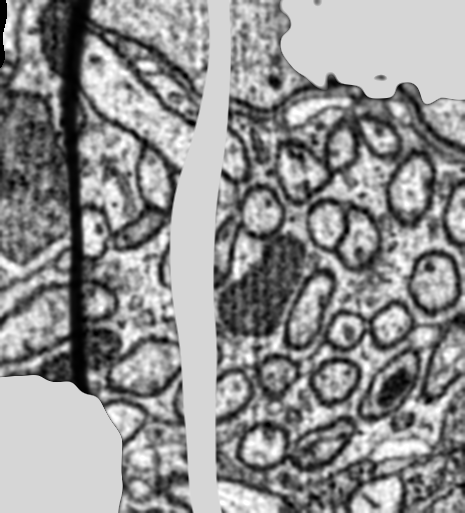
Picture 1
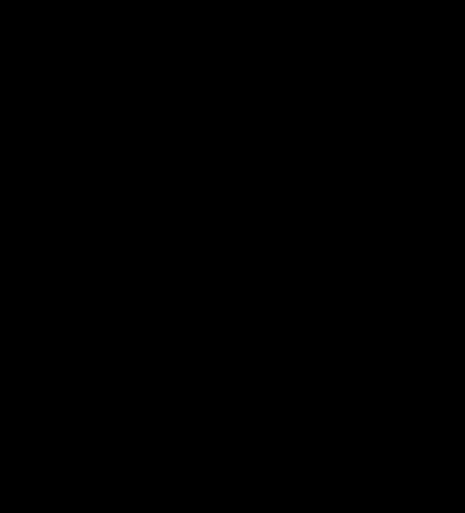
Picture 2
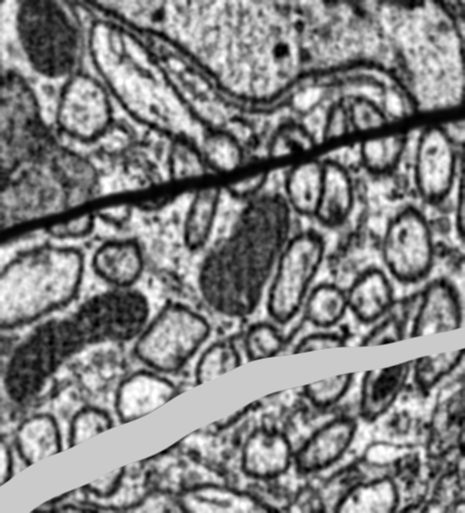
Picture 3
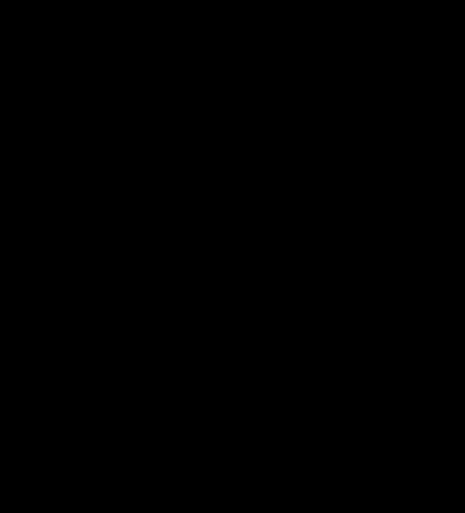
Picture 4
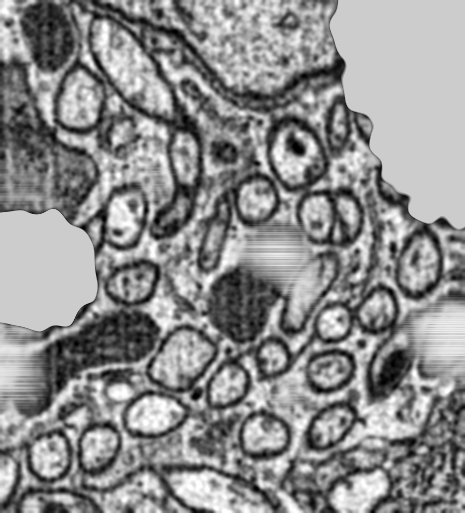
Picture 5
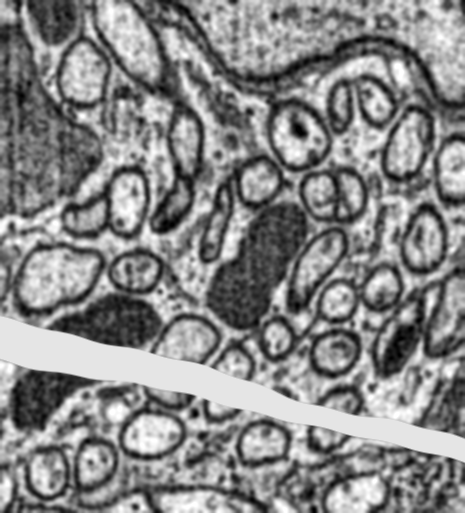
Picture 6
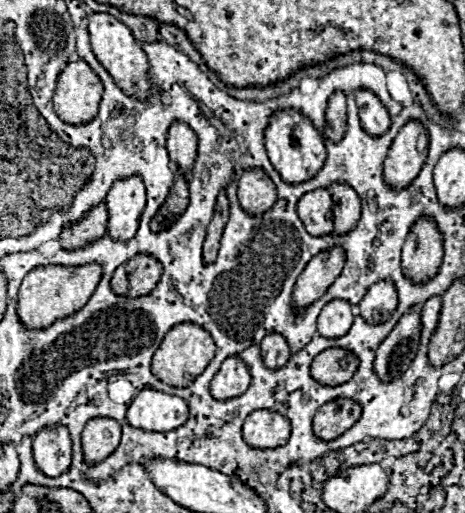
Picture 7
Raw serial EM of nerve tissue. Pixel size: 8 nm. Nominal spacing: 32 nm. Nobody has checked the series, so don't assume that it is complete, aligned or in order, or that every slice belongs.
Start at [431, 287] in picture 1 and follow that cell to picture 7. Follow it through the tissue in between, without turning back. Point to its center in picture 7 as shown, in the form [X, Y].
[422, 254]

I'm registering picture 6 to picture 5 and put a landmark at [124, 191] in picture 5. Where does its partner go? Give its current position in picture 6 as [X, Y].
[126, 180]

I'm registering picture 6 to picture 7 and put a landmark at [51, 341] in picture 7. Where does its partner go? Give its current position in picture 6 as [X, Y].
[55, 322]

